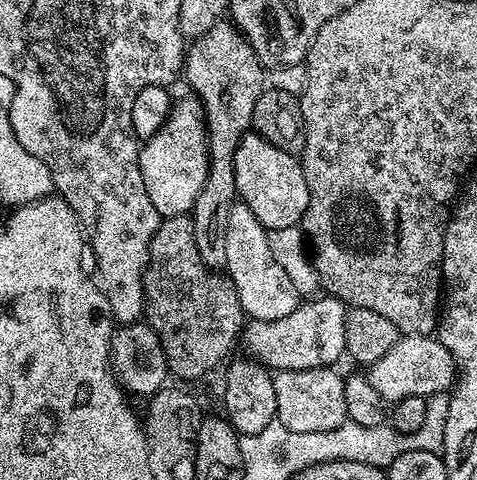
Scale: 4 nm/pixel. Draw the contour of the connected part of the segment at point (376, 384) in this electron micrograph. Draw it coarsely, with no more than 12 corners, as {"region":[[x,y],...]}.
{"region":[[408,334],[368,368],[388,404],[428,400],[456,381],[437,337]]}

